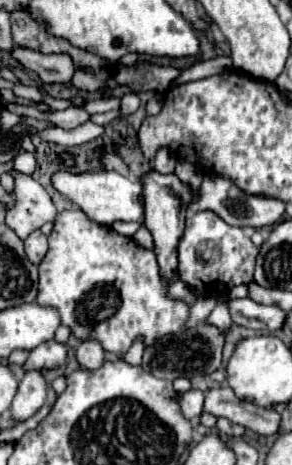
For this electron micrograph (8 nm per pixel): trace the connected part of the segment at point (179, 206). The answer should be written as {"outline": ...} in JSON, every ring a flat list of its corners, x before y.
{"outline":[[149,170,143,178,143,192,141,192,141,202,145,208,145,226,151,230,153,238,155,238,155,254,159,260,159,270,161,274,167,278,169,282,169,294,171,298,181,298,189,304,193,304,197,300,197,296,177,278,177,242,183,234,185,228,185,212,187,212,187,204,191,202,191,188,181,184,179,178,175,174,159,174,155,170]]}

